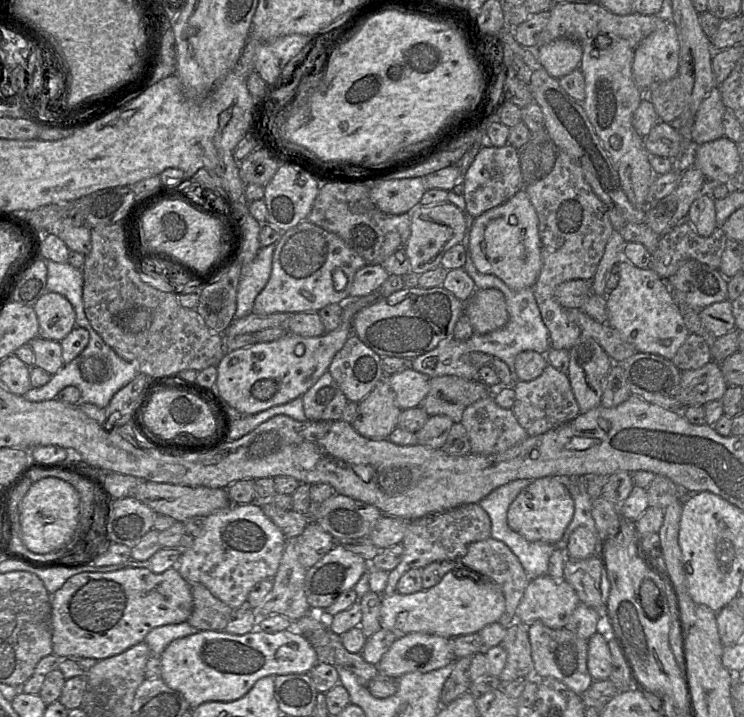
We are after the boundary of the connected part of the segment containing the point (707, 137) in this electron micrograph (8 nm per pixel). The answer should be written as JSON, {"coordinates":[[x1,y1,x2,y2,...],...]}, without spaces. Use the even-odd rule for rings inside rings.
{"coordinates":[[718,87,703,100,695,116,692,140,695,146,724,137,723,116,726,107]]}

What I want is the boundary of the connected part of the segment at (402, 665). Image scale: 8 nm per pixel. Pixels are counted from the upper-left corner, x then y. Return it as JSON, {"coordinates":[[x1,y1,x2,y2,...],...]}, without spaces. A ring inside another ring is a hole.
{"coordinates":[[415,632,396,639,375,666,379,674,398,678,410,672,433,671,455,660,449,639]]}

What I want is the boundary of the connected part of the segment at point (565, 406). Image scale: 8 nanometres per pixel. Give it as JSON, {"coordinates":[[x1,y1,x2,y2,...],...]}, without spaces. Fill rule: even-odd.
{"coordinates":[[550,363,542,374,530,381,515,382,515,402,511,408,528,436,537,436,563,425,580,414,568,374,560,372]]}

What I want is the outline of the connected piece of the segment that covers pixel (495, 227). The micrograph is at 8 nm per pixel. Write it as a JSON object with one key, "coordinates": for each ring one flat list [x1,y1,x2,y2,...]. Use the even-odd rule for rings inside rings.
{"coordinates":[[525,189,475,217,470,232,470,251,479,272,500,278,511,289,535,285,542,267,539,219]]}

